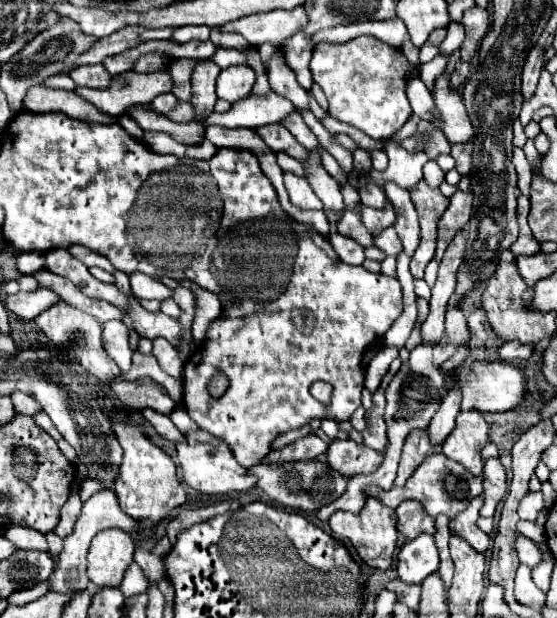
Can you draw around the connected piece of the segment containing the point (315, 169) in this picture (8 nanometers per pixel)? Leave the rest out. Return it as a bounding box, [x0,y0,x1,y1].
[306,151,346,213]

